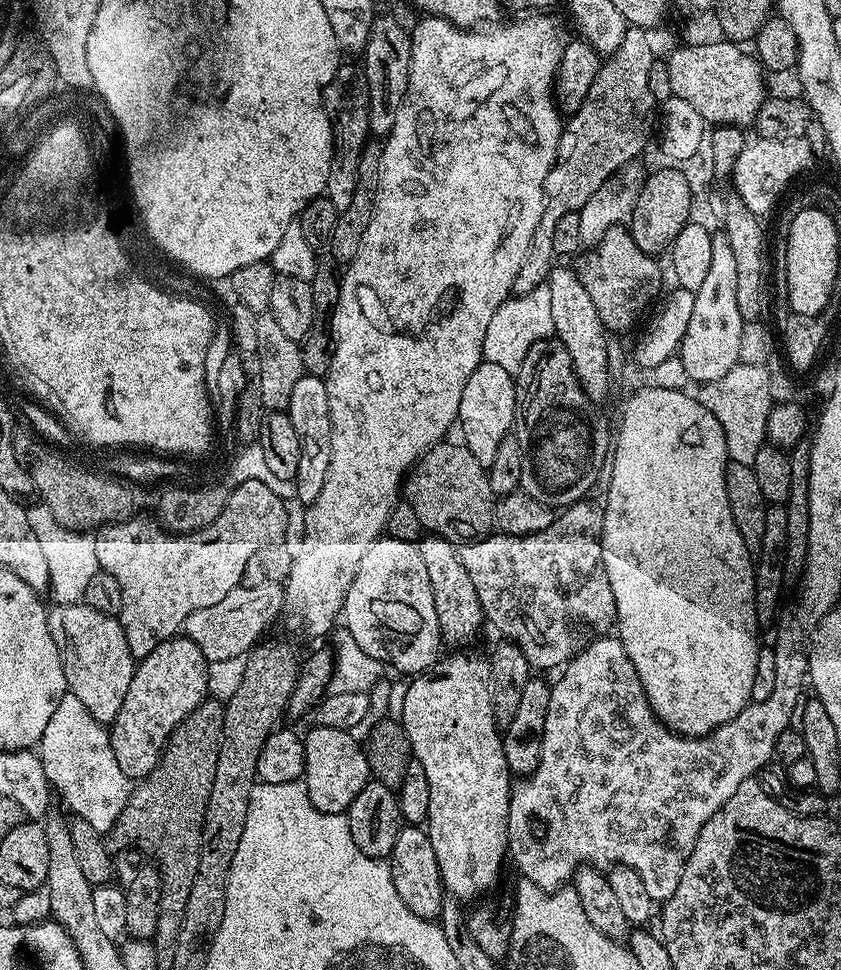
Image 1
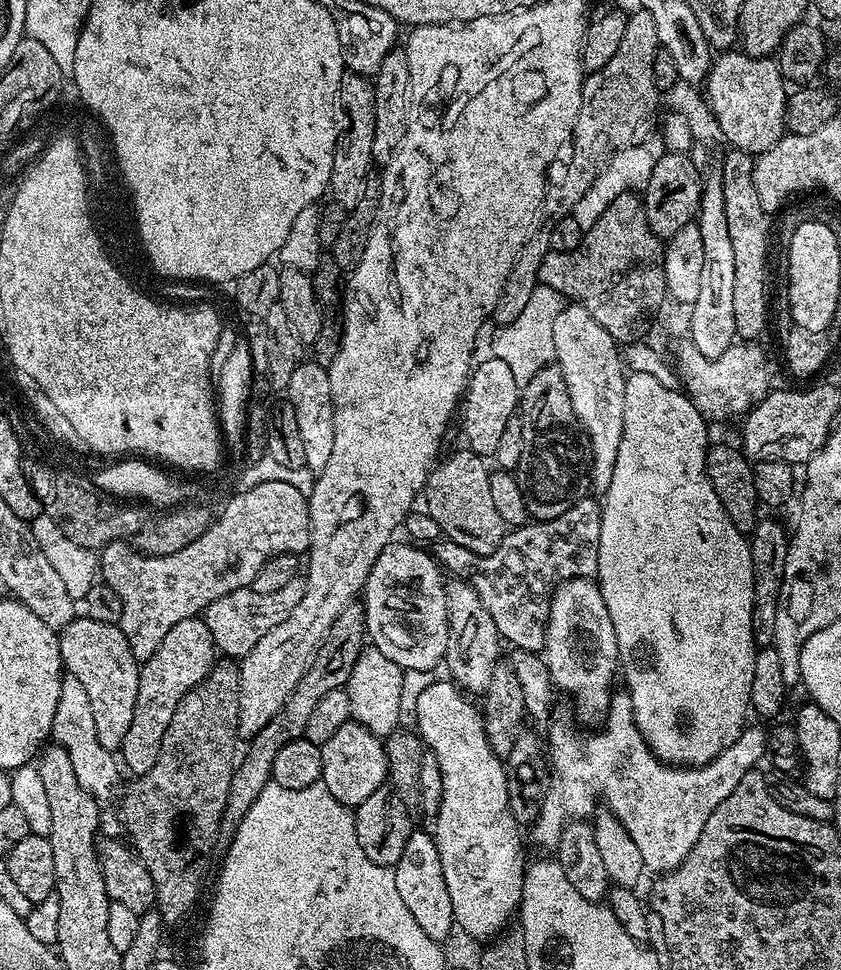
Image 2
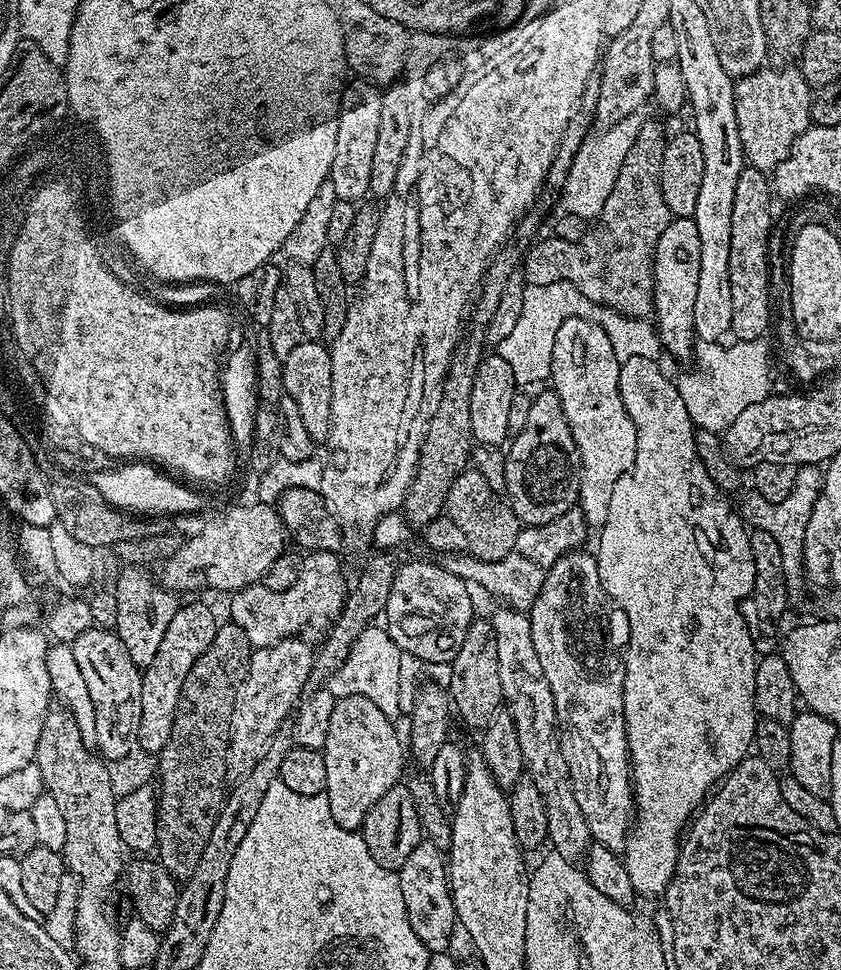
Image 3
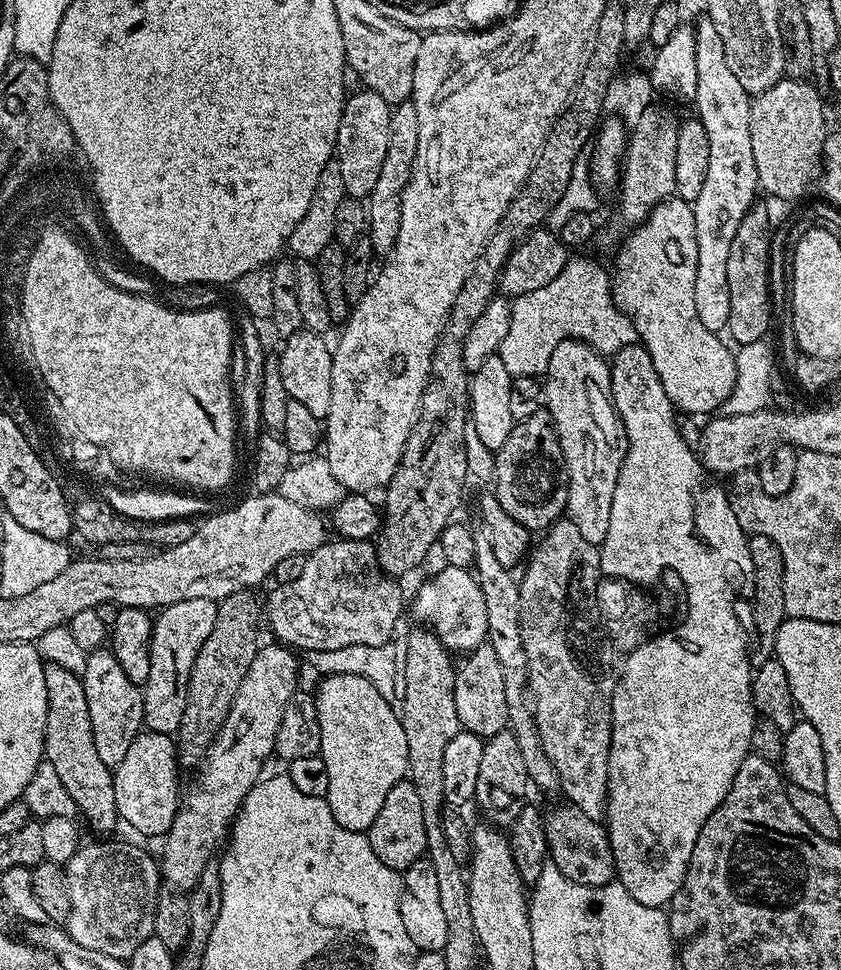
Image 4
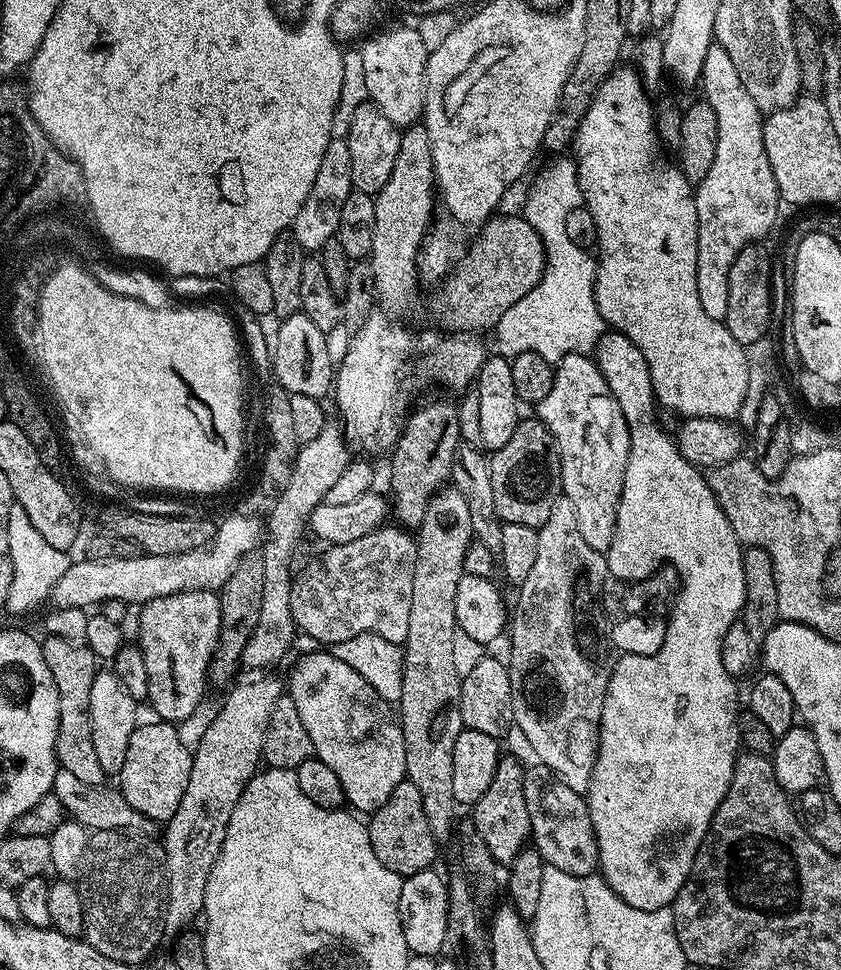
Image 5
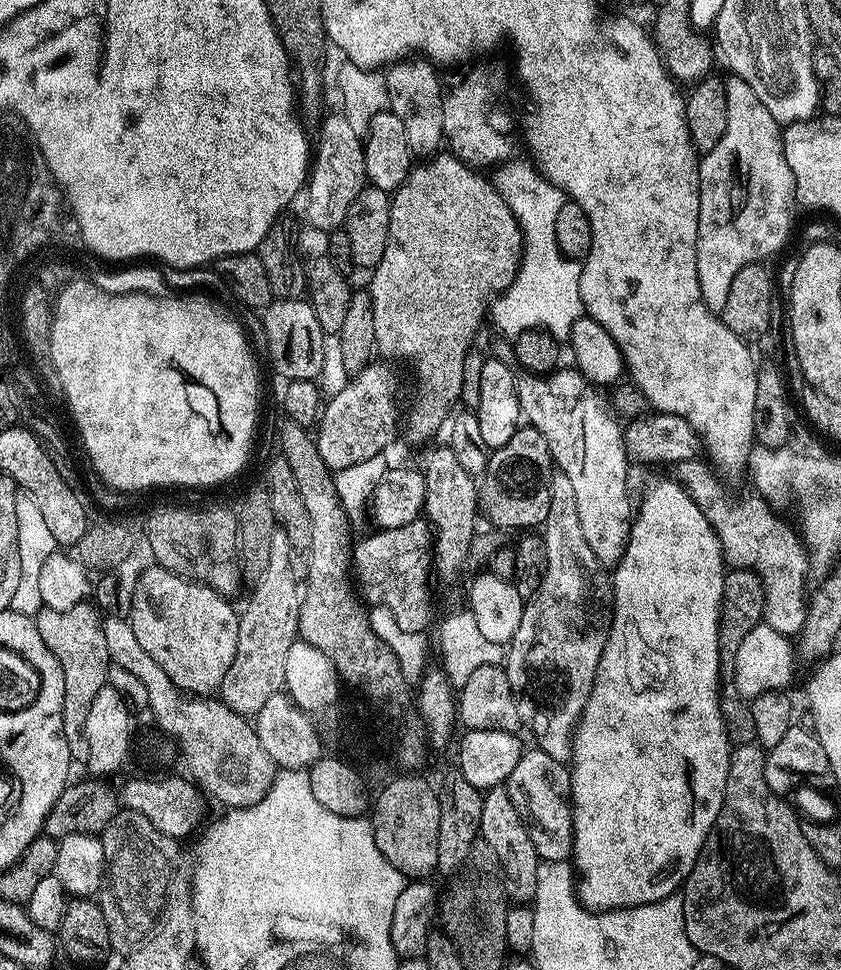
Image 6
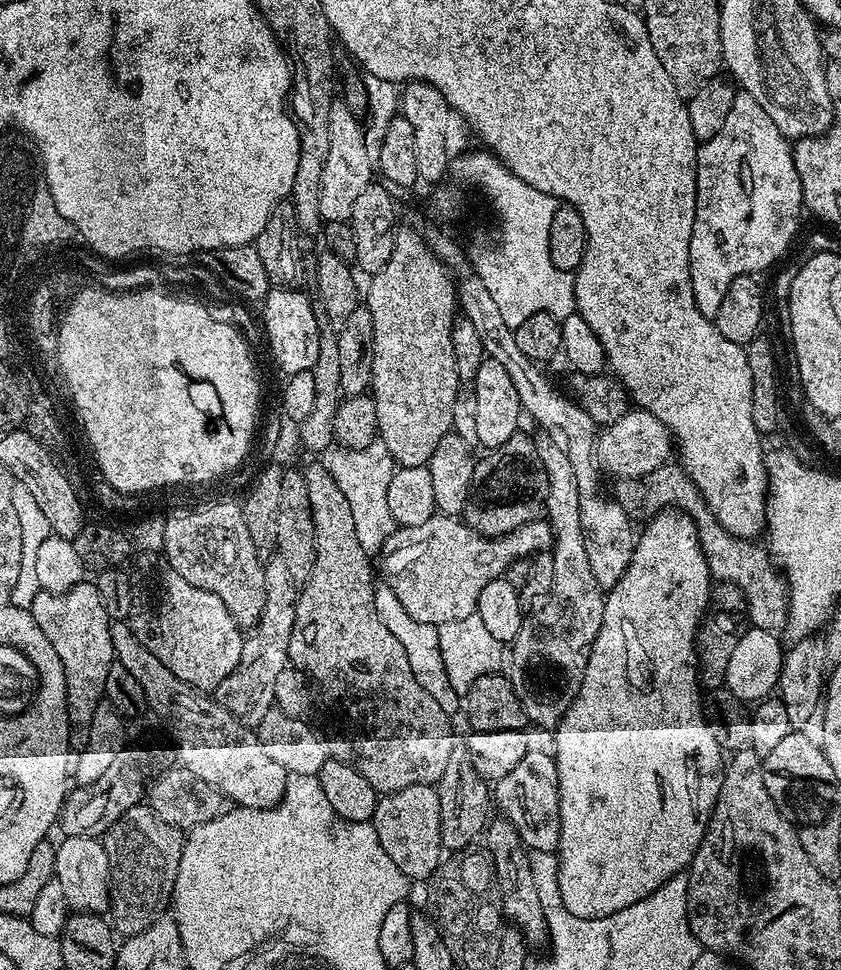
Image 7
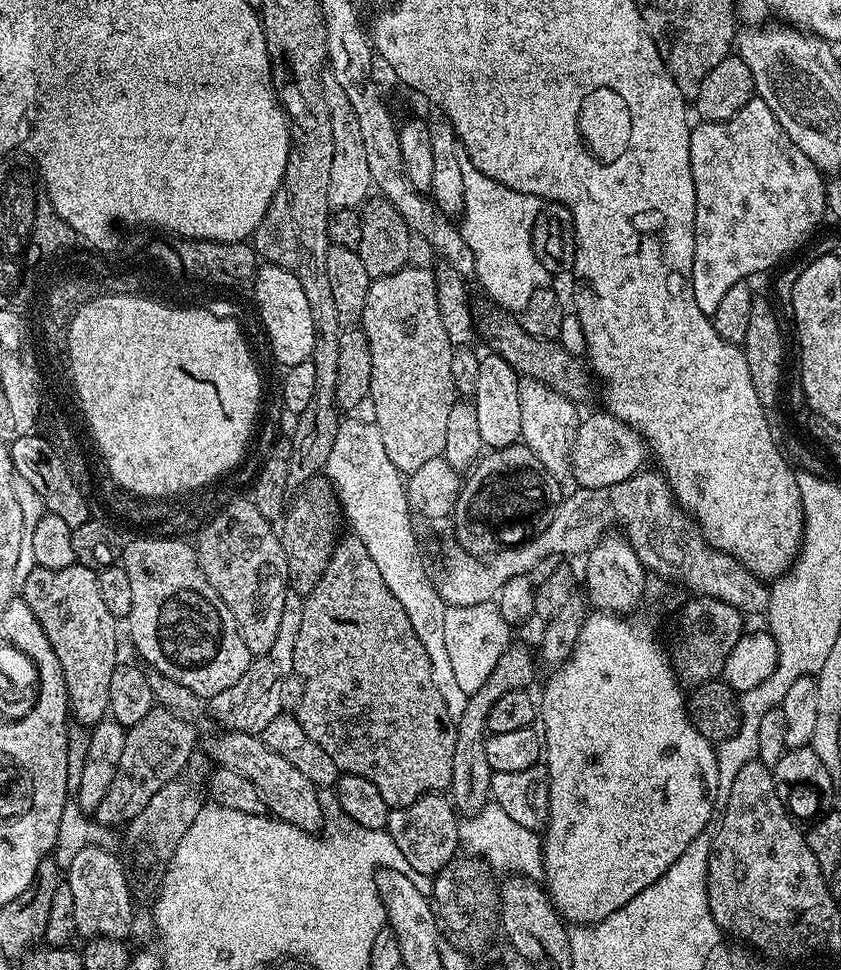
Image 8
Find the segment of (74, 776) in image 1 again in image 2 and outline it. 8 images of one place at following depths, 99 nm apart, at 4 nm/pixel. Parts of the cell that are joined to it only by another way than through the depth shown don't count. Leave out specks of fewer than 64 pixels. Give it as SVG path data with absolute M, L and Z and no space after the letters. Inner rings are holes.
M67 674L60 677L58 710L54 710L51 739L61 744L66 754L70 754L70 766L74 766L74 774L81 786L95 796L97 801L104 802L115 790L121 769L118 767L117 757L106 746L102 746L102 742L98 742L98 730L94 730L94 709L90 707L90 697L87 696L86 689L82 682L78 682L78 678Z

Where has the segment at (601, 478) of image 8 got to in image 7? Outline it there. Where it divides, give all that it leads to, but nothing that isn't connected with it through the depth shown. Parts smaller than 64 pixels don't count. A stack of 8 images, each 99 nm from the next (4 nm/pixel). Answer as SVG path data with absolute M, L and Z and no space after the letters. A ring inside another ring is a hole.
M633 407L618 422L607 425L596 437L596 463L612 478L635 478L658 470L674 456L672 431L645 408Z

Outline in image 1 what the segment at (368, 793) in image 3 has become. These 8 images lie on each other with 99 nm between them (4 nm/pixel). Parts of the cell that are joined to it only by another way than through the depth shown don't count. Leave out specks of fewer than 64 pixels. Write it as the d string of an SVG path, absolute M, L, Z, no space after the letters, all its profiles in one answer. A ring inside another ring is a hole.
M313 726L304 736L304 749L306 750L306 768L304 775L304 784L308 788L308 797L319 812L338 812L347 813L350 802L358 798L358 794L370 782L370 773L368 771L368 753L355 740L352 732L343 732L333 728L321 728Z

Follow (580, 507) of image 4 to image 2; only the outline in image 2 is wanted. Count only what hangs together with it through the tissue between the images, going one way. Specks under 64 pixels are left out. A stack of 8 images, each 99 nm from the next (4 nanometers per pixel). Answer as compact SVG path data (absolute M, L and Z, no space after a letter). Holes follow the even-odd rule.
M575 302L565 303L564 309L554 318L554 350L555 363L560 365L566 378L566 390L570 394L570 406L574 406L574 414L580 420L580 427L588 437L592 448L592 488L603 494L610 486L610 478L614 478L614 462L618 462L618 446L622 442L622 426L626 414L626 386L624 377L626 365L622 359L621 349L614 338L598 322L594 322L594 314Z

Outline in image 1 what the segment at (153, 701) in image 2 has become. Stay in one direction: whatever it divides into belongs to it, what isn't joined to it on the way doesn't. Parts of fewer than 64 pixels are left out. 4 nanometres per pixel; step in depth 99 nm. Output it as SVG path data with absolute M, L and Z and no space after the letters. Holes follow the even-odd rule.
M177 634L172 639L154 646L154 650L150 650L150 654L143 656L137 663L134 674L130 678L130 690L126 690L126 698L122 701L122 710L113 718L110 725L114 758L122 774L126 774L129 781L139 782L150 775L168 745L172 731L199 704L204 703L209 695L208 668L210 669L210 662L202 654L202 650L198 650L198 646L194 646L194 642L183 634Z

